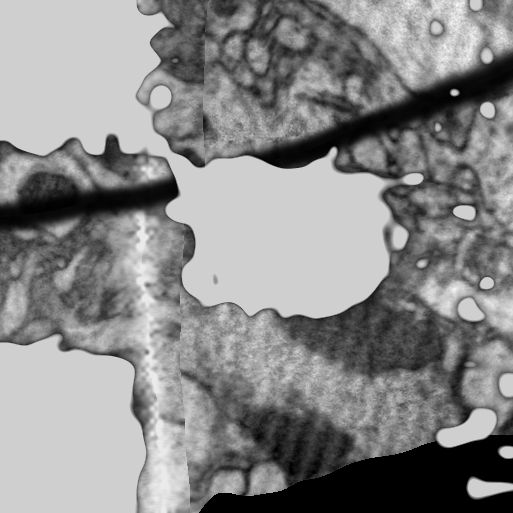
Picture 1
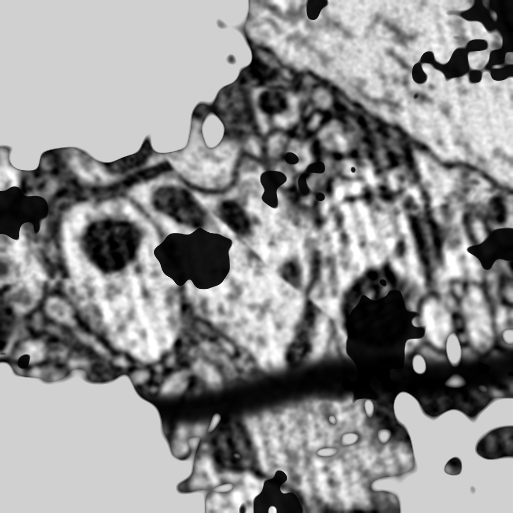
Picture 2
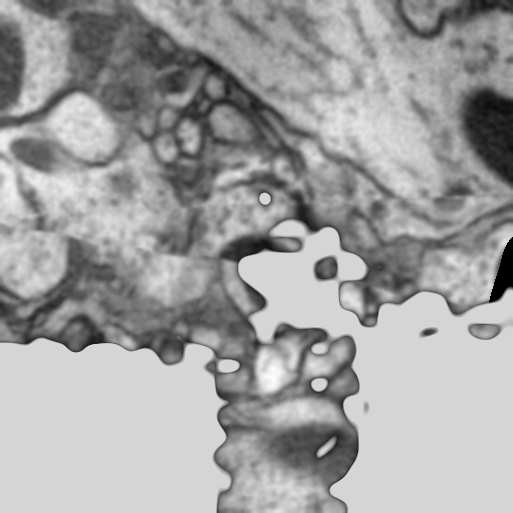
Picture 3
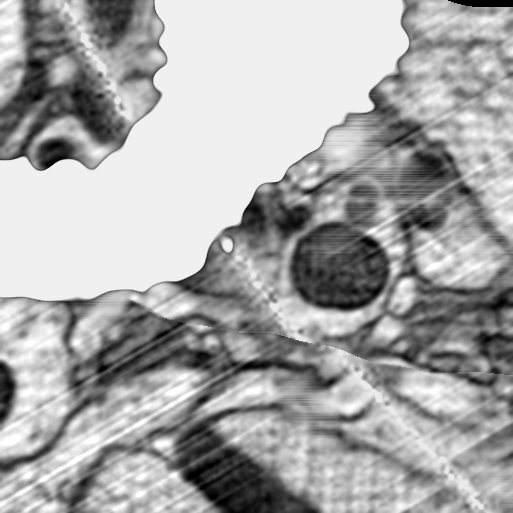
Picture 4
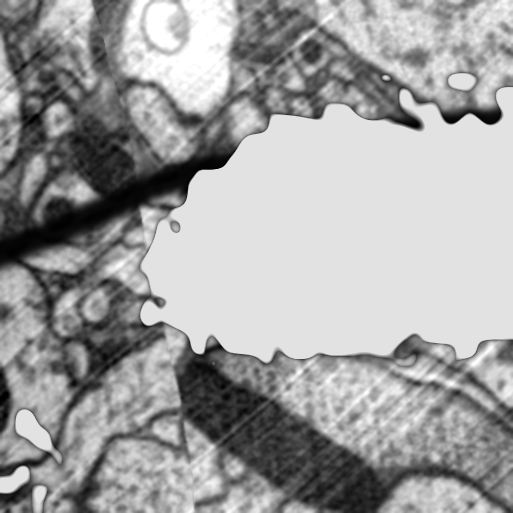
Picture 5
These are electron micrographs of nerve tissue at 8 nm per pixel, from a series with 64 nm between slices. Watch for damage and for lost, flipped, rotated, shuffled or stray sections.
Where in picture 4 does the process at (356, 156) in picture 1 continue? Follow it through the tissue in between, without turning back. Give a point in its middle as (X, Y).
(405, 295)

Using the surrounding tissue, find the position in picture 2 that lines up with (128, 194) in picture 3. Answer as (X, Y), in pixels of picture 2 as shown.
(245, 225)

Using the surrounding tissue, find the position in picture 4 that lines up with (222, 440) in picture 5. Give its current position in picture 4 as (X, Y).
(217, 500)

